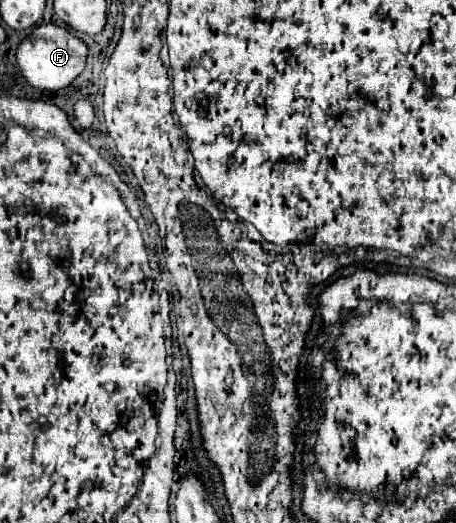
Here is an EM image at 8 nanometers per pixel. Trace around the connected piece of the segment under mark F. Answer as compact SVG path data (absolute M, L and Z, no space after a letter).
M40 24L32 30L28 38L24 38L18 44L16 62L24 80L30 86L40 90L60 90L68 86L84 70L86 54L88 54L86 44L66 28L60 28L54 24Z

